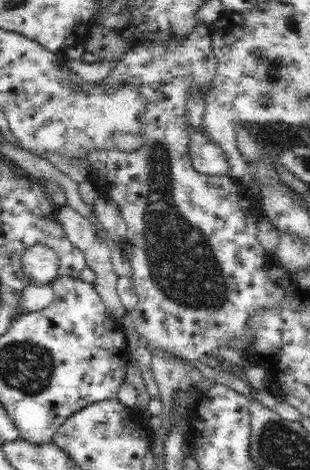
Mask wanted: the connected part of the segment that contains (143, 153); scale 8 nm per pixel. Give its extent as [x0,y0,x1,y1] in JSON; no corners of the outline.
[88,24,285,363]

